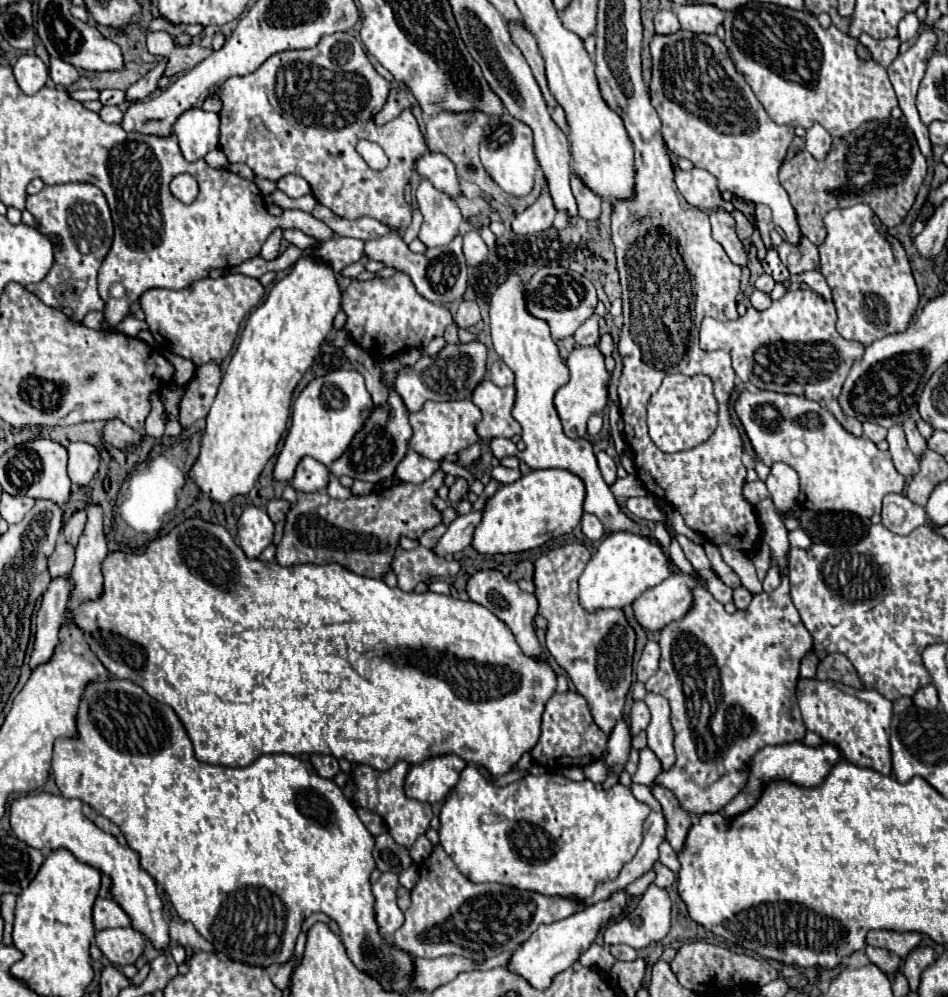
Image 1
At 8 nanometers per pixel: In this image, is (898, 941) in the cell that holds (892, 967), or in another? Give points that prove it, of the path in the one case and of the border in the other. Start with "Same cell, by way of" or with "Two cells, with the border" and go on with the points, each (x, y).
Two cells, with the border (866, 945), (876, 946), (877, 948), (884, 948), (885, 950), (888, 950), (889, 952), (893, 952), (893, 954), (900, 956), (903, 960)

